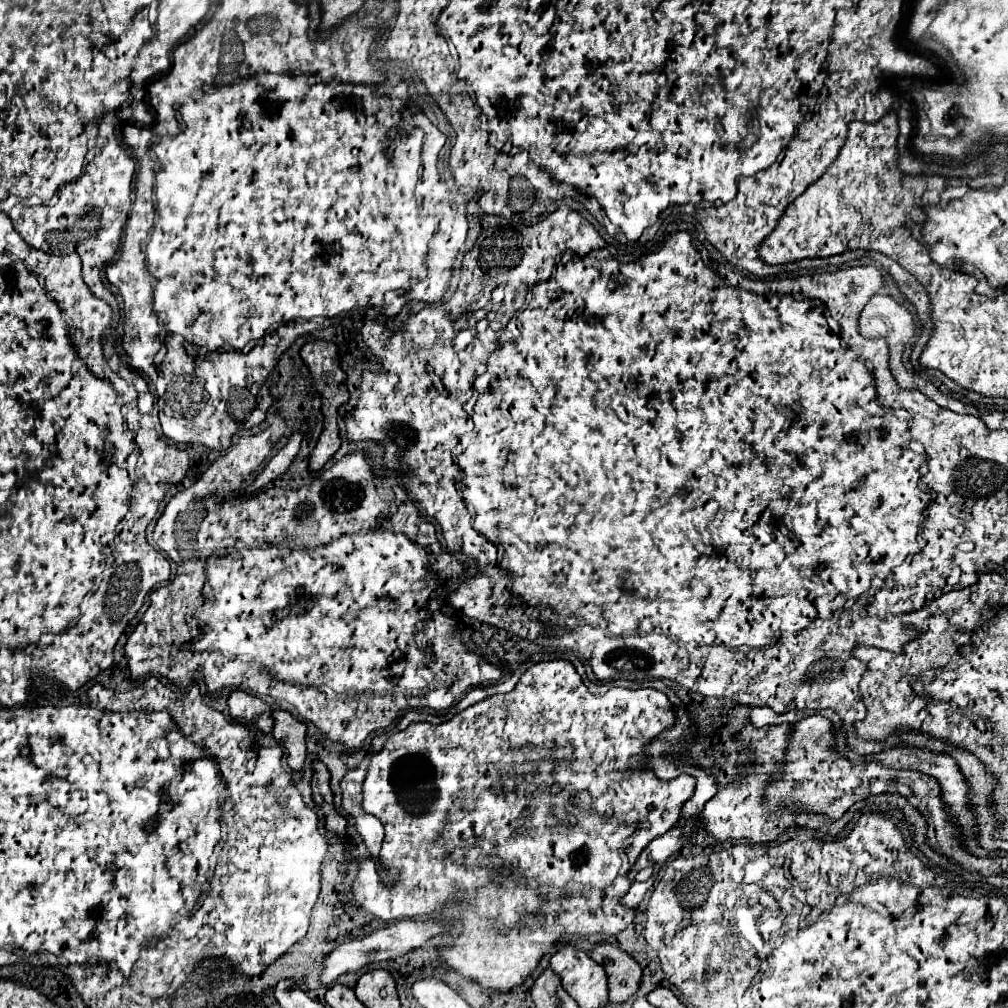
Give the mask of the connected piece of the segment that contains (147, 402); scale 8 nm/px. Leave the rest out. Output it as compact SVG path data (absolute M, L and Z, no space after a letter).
M139 383L139 387L135 387L135 389L137 389L137 393L139 393L139 403L137 403L139 411L141 411L141 413L151 413L153 395L151 395L147 383Z

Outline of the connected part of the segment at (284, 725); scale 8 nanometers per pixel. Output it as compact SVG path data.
M275 711L275 729L273 737L277 743L281 743L287 749L287 765L295 771L303 771L303 763L307 757L305 749L305 723L297 721L291 713L287 711Z

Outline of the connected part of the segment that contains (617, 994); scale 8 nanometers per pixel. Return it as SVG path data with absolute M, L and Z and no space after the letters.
M601 943L593 947L591 959L595 959L607 973L609 1001L623 1003L637 991L641 981L641 967L629 953L617 945Z

